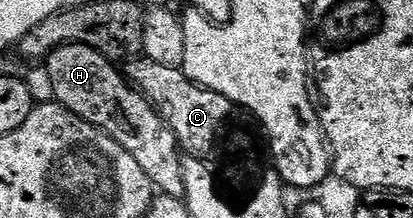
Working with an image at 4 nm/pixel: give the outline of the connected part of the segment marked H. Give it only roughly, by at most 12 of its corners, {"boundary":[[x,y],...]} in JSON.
{"boundary":[[85,44],[46,57],[54,100],[183,197],[172,128]]}

